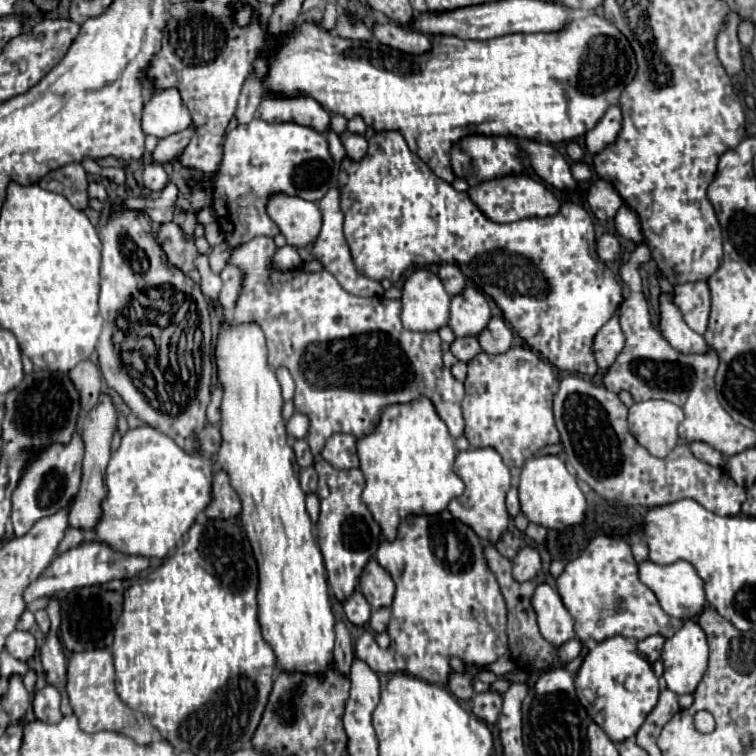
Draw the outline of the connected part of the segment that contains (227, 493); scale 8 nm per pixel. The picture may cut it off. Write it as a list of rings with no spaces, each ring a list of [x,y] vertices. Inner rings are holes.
[[[216,471],[212,489],[214,489],[214,501],[204,511],[210,519],[230,519],[240,515],[242,505],[240,505],[238,493],[230,487],[230,479],[224,471]]]

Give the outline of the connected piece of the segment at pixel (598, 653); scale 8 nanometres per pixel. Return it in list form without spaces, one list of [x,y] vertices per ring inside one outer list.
[[[616,635],[588,651],[576,677],[576,693],[588,715],[614,743],[620,743],[636,735],[646,715],[656,707],[660,687],[652,665],[638,653],[636,641]]]

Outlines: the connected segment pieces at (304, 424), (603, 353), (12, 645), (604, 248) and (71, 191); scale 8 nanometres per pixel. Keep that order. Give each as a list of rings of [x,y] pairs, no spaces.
[[[294,413],[286,425],[288,435],[294,439],[304,439],[308,433],[308,417],[304,413]]]
[[[614,315],[598,333],[592,343],[592,353],[600,369],[608,369],[624,347],[624,335],[618,325],[618,315]]]
[[[14,631],[10,633],[8,641],[6,641],[6,649],[10,655],[14,655],[20,661],[30,661],[34,651],[36,651],[36,639],[32,633],[28,631]]]
[[[604,233],[598,239],[598,257],[604,263],[612,263],[612,261],[616,261],[620,257],[620,243],[618,243],[618,237],[616,235]]]
[[[68,163],[50,171],[44,179],[40,179],[40,187],[62,193],[76,209],[84,209],[88,205],[88,179],[80,163]]]

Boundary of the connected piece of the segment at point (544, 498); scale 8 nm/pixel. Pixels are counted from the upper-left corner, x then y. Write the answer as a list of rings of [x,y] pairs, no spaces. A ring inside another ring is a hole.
[[[536,455],[528,459],[522,467],[518,491],[520,491],[522,513],[528,517],[528,521],[536,525],[562,531],[566,527],[582,523],[584,519],[586,497],[580,491],[576,477],[566,469],[564,461],[558,455]]]

